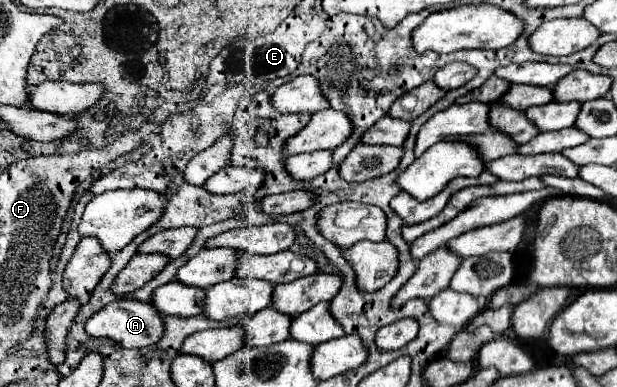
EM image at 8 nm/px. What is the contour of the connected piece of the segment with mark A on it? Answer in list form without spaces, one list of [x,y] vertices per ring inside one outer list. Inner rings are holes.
[[[122,297],[122,299],[116,299],[114,303],[108,303],[102,311],[92,315],[90,321],[86,321],[86,333],[92,337],[114,339],[118,345],[126,349],[148,347],[158,343],[158,339],[164,335],[164,319],[152,303]]]

